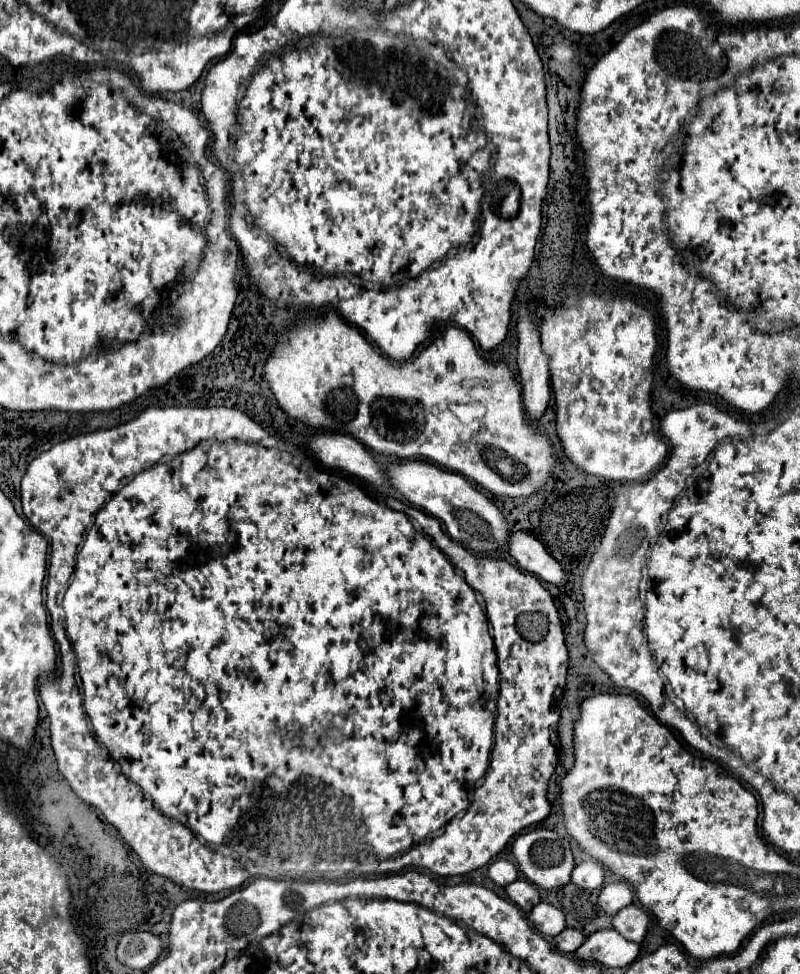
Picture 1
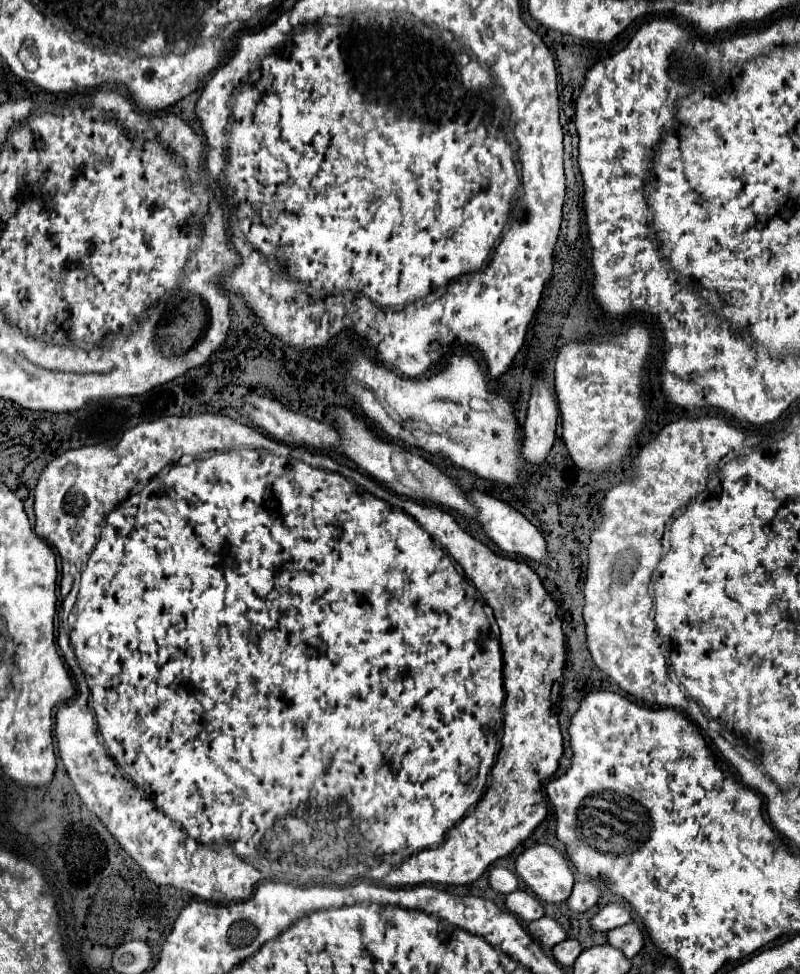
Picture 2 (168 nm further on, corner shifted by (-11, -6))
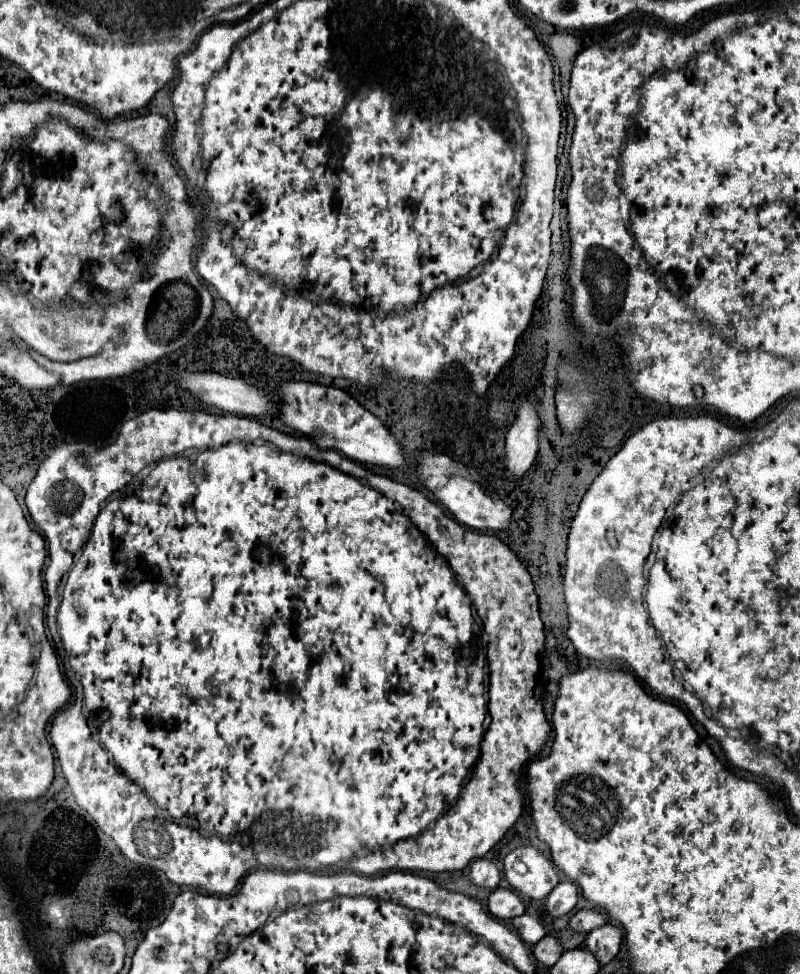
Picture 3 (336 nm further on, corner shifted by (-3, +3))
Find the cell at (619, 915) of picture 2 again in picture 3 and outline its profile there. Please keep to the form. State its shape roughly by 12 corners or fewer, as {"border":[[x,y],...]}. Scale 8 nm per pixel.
{"border":[[580,910],[570,918],[570,928],[588,934],[606,924],[598,910]]}

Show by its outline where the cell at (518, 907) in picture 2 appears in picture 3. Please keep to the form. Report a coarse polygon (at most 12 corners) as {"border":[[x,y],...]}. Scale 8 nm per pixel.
{"border":[[496,888],[488,912],[500,920],[524,914],[526,906],[514,890]]}

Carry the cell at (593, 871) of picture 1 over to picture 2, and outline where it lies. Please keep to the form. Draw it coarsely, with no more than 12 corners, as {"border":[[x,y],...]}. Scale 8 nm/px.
{"border":[[578,881],[568,905],[586,911],[598,901],[600,889],[592,881]]}

